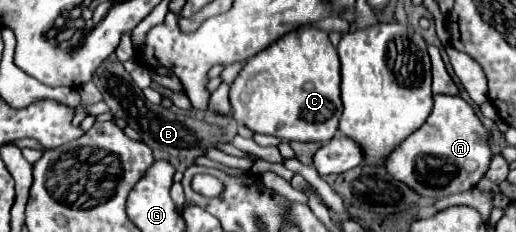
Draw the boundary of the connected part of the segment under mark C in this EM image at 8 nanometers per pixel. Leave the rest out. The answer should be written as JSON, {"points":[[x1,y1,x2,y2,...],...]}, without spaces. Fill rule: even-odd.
{"points":[[311,24,301,26,245,62,231,84,233,118,253,132,271,134,287,142,329,142,343,112,339,82,339,58,327,32]]}

